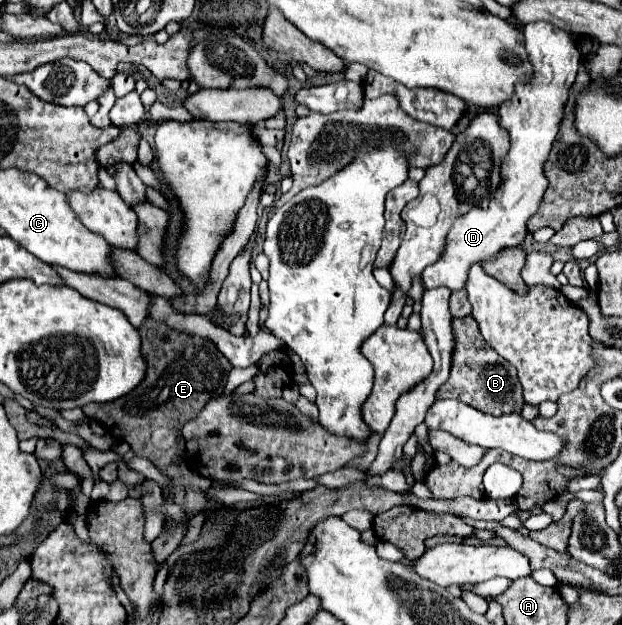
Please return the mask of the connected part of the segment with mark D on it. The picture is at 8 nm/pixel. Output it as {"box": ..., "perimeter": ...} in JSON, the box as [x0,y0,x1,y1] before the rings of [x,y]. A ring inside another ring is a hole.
{"box":[422,21,580,291],"perimeter":[[[536,21],[524,25],[524,37],[526,51],[534,67],[534,77],[518,83],[512,101],[498,109],[500,123],[510,135],[510,151],[502,163],[500,187],[490,199],[488,209],[470,209],[468,215],[462,215],[458,221],[454,221],[454,227],[446,239],[442,261],[426,267],[422,273],[426,287],[446,285],[452,291],[462,289],[466,283],[466,271],[472,263],[492,259],[504,247],[522,245],[526,235],[526,221],[538,209],[538,203],[548,187],[542,165],[548,159],[550,147],[558,135],[564,103],[568,101],[568,91],[576,79],[580,53],[572,35],[564,29],[556,29],[552,23]]]}

